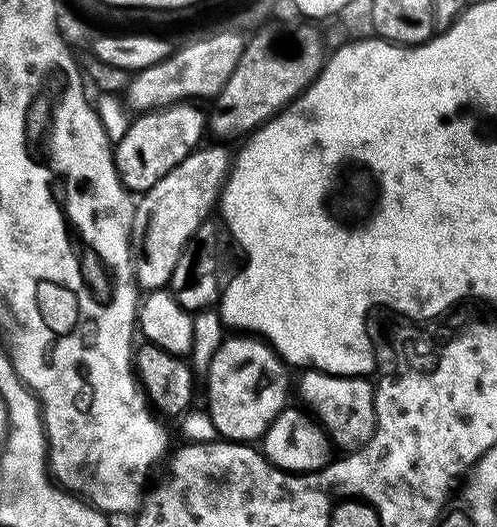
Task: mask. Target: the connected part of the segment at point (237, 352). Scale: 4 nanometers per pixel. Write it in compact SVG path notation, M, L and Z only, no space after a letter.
M249 333L230 334L215 349L215 357L211 357L205 379L205 391L209 394L209 404L207 410L211 421L214 422L218 436L224 437L229 441L257 441L264 436L265 431L275 421L275 417L287 406L289 391L291 395L291 379L286 364L280 355L260 337L254 337Z

